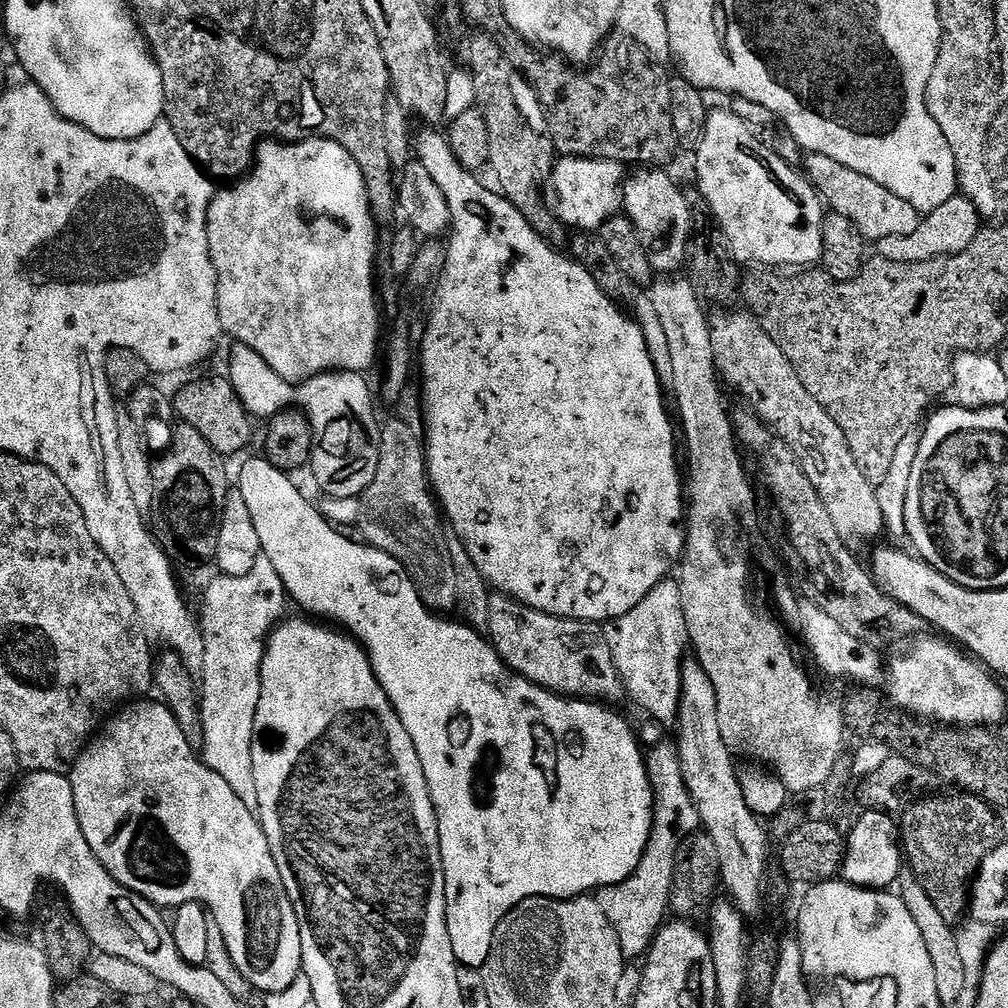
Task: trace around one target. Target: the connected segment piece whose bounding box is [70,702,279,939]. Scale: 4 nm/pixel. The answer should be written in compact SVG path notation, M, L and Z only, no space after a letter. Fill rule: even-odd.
M163 702L155 703L140 704L137 708L122 713L101 734L100 740L93 739L79 753L78 759L70 770L76 817L80 822L80 829L84 834L85 843L88 843L93 855L101 861L105 870L121 887L127 889L129 893L135 894L141 901L149 900L150 903L157 904L160 908L170 908L170 910L176 910L181 905L193 902L202 903L209 912L213 923L221 929L225 939L230 935L232 929L242 921L242 899L252 880L254 882L260 880L260 878L270 878L272 880L272 878L278 878L279 875L275 874L276 870L272 866L272 860L268 858L266 842L264 842L266 836L260 828L259 819L254 815L253 809L241 800L234 790L230 790L227 781L210 771L207 764L198 759L197 753L196 756L192 753L193 745L190 743L188 735L180 728L180 723L176 720L176 715L172 713L171 708Z

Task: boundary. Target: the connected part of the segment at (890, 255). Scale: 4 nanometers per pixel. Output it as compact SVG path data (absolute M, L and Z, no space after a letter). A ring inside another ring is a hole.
M957 194L927 213L912 235L892 235L878 240L878 256L896 264L912 264L938 256L952 256L972 245L974 238L980 234L980 224L982 220L976 207L966 196Z

